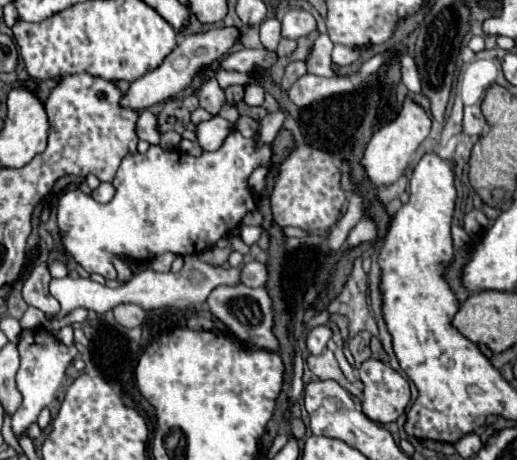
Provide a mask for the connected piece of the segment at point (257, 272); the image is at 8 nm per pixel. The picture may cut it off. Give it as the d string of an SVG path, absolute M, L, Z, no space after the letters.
M248 262L240 272L242 272L242 284L252 288L264 286L268 280L268 264L264 262Z

